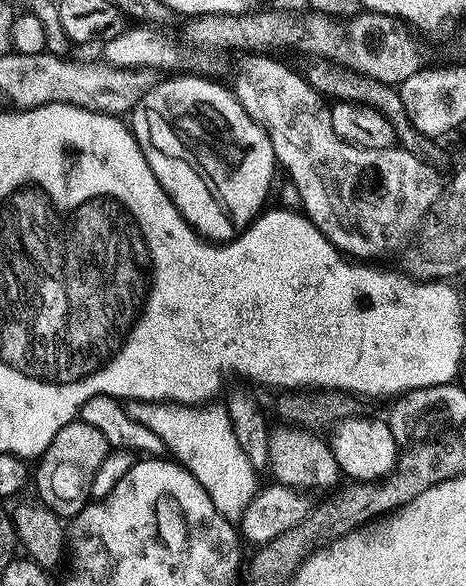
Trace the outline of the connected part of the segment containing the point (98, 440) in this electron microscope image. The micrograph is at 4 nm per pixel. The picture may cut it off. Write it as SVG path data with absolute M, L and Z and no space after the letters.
M74 419L67 423L51 439L51 443L45 448L35 465L35 485L37 481L37 493L40 504L50 509L61 519L72 519L85 506L90 504L91 483L102 466L106 456L111 452L111 446L107 439L91 423L83 423L80 419Z

